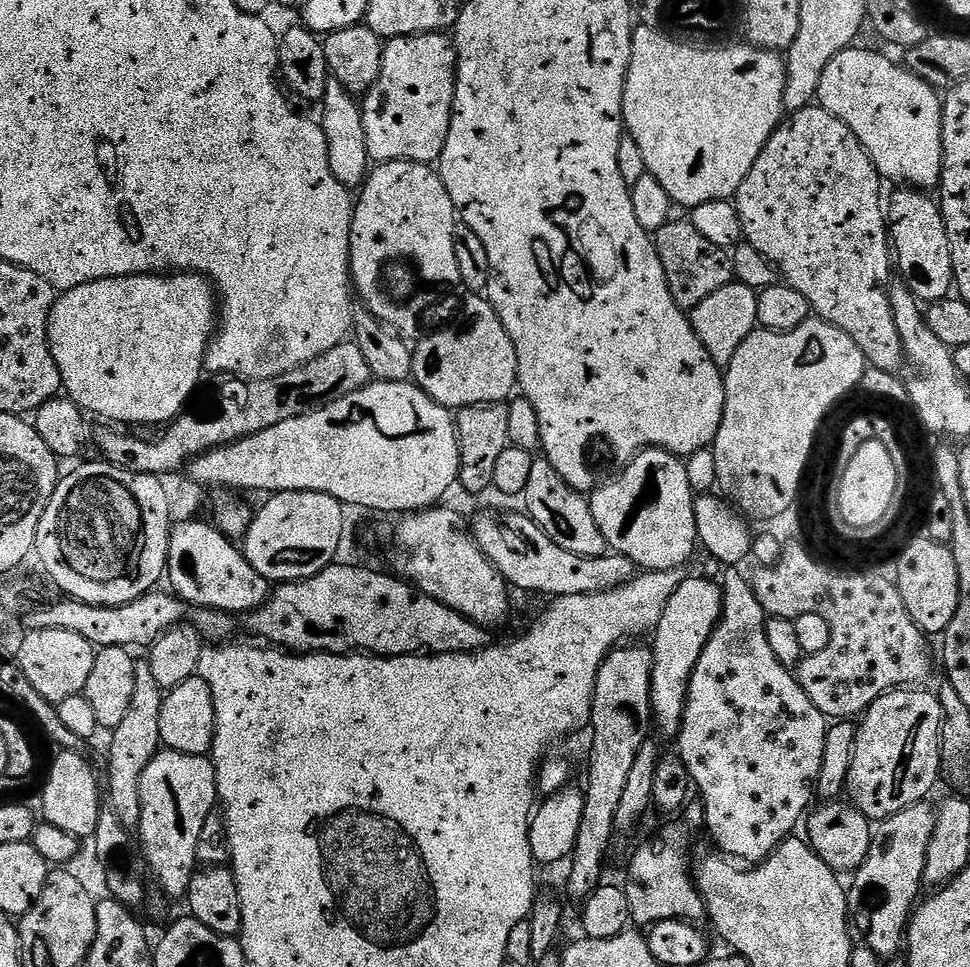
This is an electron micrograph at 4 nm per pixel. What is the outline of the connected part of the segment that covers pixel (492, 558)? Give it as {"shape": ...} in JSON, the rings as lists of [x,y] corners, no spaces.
{"shape":[[[527,514],[508,516],[505,518],[504,524],[492,516],[480,516],[476,520],[476,525],[471,525],[470,531],[476,538],[476,545],[484,551],[484,557],[504,575],[505,580],[513,589],[521,588],[524,592],[537,592],[540,596],[548,596],[547,598],[609,592],[619,584],[627,584],[638,572],[630,558],[619,554],[579,556],[570,554],[570,550],[562,550],[562,546],[554,543]]]}

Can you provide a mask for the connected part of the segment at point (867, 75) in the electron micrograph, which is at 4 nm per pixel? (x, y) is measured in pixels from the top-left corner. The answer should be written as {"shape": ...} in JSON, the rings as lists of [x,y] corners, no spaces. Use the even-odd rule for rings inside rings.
{"shape":[[[853,46],[845,50],[842,54],[838,54],[830,62],[830,66],[826,66],[826,74],[822,74],[822,82],[820,83],[820,94],[818,97],[819,107],[825,108],[830,114],[834,114],[834,118],[838,118],[842,122],[846,122],[846,126],[850,126],[850,130],[858,138],[858,142],[866,150],[868,157],[874,162],[874,166],[878,170],[878,174],[885,181],[893,180],[896,186],[907,186],[917,190],[932,190],[937,187],[940,178],[940,168],[944,164],[944,143],[942,142],[942,122],[944,121],[944,109],[942,107],[942,96],[937,89],[932,88],[923,80],[918,78],[912,72],[904,67],[903,63],[887,60],[880,52],[871,52],[868,48],[860,48],[861,46]]]}

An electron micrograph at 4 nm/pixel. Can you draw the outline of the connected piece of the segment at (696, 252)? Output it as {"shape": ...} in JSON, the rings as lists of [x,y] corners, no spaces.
{"shape":[[[673,218],[668,221],[662,230],[654,234],[656,253],[662,262],[662,270],[666,270],[666,282],[670,286],[670,294],[674,294],[674,302],[685,310],[691,310],[722,290],[722,286],[733,283],[734,273],[732,271],[732,257],[727,251],[714,242],[709,242],[703,234],[694,230],[691,219]]]}

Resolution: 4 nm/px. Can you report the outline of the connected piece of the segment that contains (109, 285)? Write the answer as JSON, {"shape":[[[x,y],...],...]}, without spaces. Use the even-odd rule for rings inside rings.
{"shape":[[[182,272],[179,274],[153,274],[150,276],[119,276],[106,278],[98,282],[86,282],[82,286],[74,286],[68,292],[60,292],[52,313],[48,319],[48,341],[50,354],[54,354],[54,362],[62,374],[63,391],[67,399],[74,401],[79,408],[93,417],[101,416],[104,422],[111,422],[116,426],[132,424],[131,426],[164,426],[176,419],[185,411],[188,399],[200,380],[200,372],[205,371],[204,353],[208,351],[208,343],[218,328],[218,296],[214,285],[206,276],[195,272]]]}

